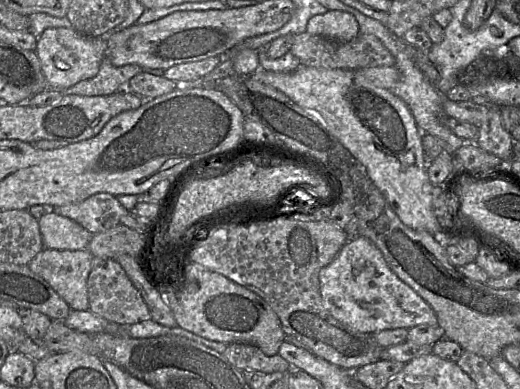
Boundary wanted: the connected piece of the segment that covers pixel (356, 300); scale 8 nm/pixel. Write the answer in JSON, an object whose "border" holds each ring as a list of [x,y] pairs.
{"border":[[[364,236],[349,239],[335,259],[319,271],[320,295],[325,309],[339,322],[362,333],[406,328],[421,324],[437,325],[438,319],[431,306],[389,268],[381,251]]]}

